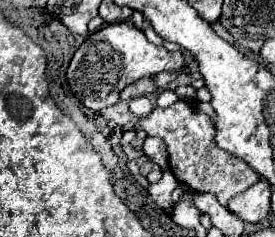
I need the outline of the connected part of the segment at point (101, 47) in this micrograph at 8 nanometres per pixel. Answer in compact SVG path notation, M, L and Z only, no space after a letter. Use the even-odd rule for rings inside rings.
M115 23L99 29L89 35L85 43L75 51L69 69L67 81L73 95L91 111L111 107L119 101L119 93L137 79L157 75L161 71L177 71L183 67L181 51L167 51L163 45L153 45L145 39L143 31L129 23ZM109 47L113 51L109 51ZM81 75L81 79L79 79Z

